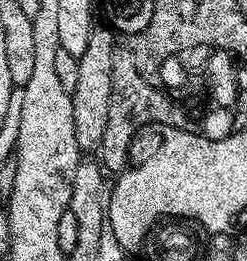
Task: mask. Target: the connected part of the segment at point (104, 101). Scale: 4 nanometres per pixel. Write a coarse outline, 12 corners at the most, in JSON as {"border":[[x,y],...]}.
{"border":[[97,26],[77,66],[73,134],[80,153],[105,138],[116,33]]}

